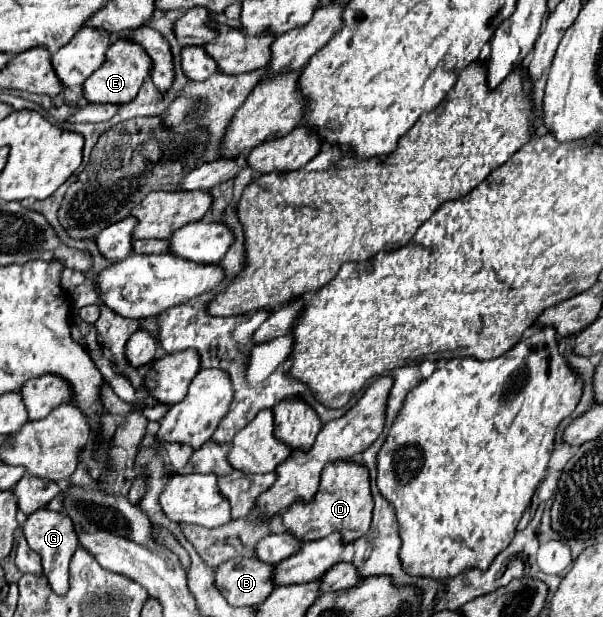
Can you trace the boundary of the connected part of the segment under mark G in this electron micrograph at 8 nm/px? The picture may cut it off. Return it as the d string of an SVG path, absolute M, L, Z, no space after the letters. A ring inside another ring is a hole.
M41 508L27 518L27 522L23 524L21 530L23 530L29 546L41 556L43 574L47 576L49 586L53 588L55 594L63 596L69 590L69 562L71 562L75 550L79 548L79 540L77 540L73 522L69 522L69 518L63 516L63 512L53 512L53 510Z

